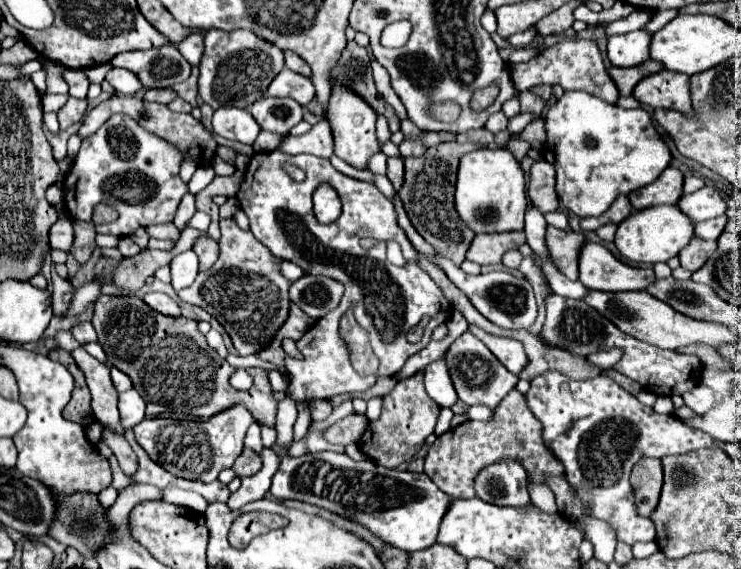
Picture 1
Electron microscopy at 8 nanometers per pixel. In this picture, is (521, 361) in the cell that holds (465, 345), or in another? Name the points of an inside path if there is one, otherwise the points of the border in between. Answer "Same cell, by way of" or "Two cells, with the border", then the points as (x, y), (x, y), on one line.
Two cells, with the border (468, 330), (473, 332), (475, 337), (484, 341), (485, 345), (493, 352), (493, 355), (511, 373), (518, 374)

